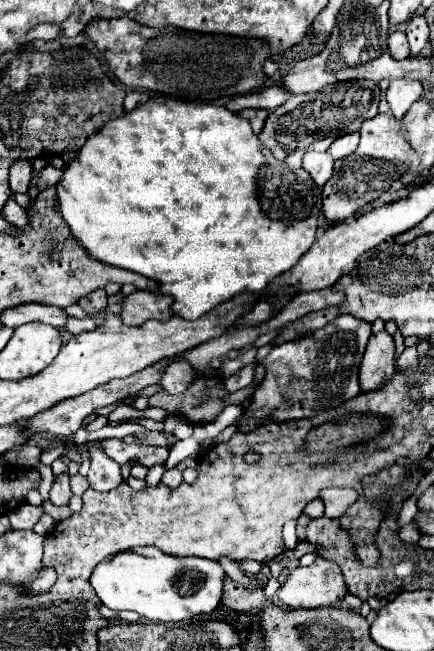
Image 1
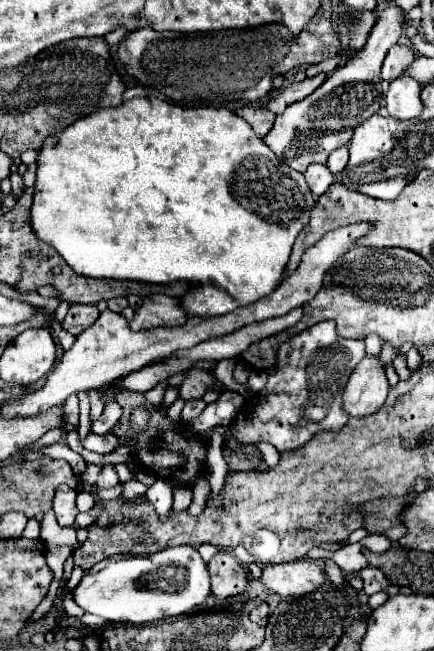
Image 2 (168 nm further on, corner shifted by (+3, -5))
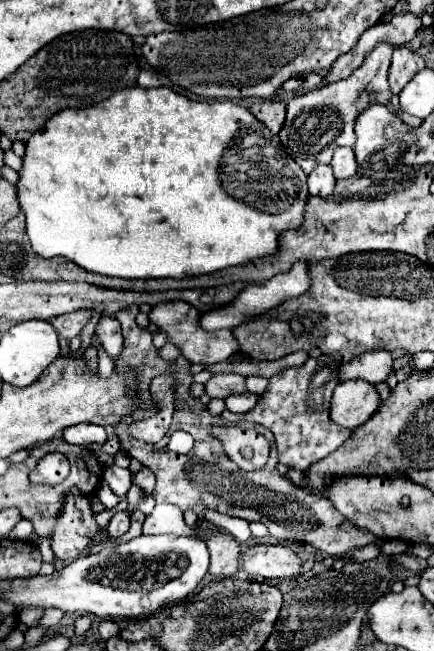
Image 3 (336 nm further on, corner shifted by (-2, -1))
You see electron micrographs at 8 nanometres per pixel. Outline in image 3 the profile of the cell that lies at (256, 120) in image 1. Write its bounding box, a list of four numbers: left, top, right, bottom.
[250,99,286,133]

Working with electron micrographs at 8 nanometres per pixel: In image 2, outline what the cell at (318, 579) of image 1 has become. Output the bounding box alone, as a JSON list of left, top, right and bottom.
[261,559,327,599]

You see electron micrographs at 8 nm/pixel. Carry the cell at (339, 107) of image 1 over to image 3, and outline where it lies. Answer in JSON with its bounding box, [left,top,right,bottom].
[278,41,394,175]

